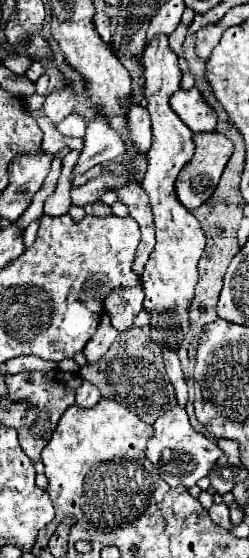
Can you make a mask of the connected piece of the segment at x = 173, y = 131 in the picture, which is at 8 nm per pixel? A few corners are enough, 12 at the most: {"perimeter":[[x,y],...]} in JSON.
{"perimeter":[[168,35],[144,49],[152,147],[142,181],[156,247],[142,273],[150,341],[178,349],[206,237],[176,199],[194,155],[170,109]]}

